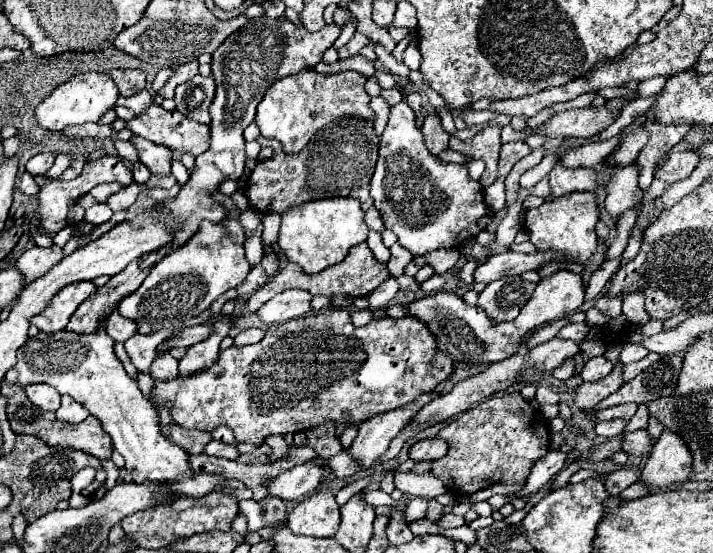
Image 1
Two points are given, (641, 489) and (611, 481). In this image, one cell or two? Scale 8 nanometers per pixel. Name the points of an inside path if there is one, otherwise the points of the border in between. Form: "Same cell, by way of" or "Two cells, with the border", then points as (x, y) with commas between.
Two cells, with the border (619, 495), (621, 494), (621, 492), (623, 492), (623, 490), (626, 490), (629, 486), (631, 486), (631, 484), (634, 484), (638, 479)

